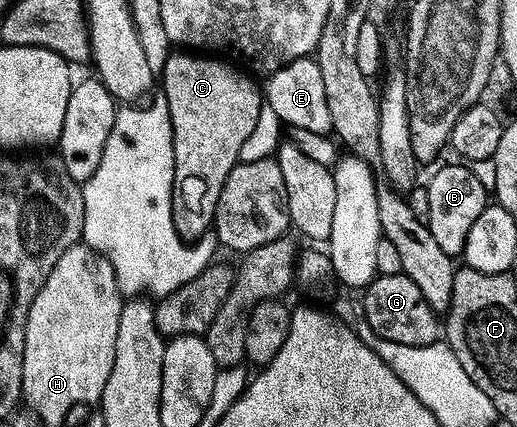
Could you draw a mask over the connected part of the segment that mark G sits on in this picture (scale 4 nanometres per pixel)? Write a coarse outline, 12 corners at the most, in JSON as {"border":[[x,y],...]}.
{"border":[[379,275],[361,307],[390,343],[431,347],[441,315],[408,275]]}

